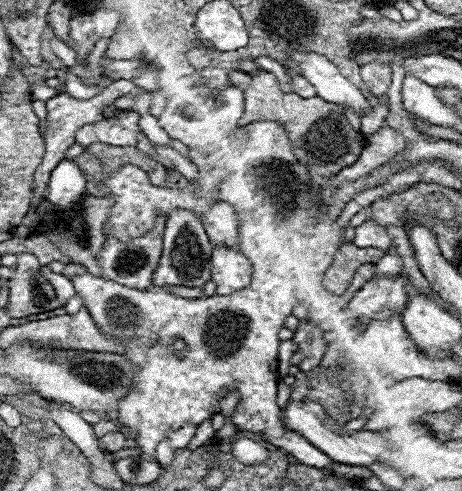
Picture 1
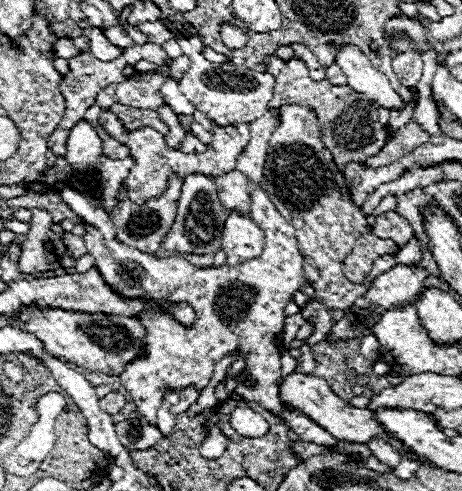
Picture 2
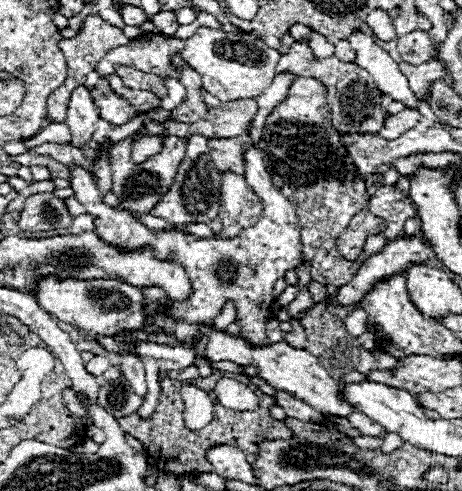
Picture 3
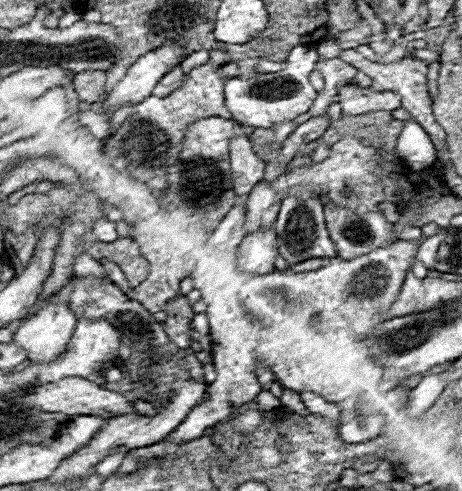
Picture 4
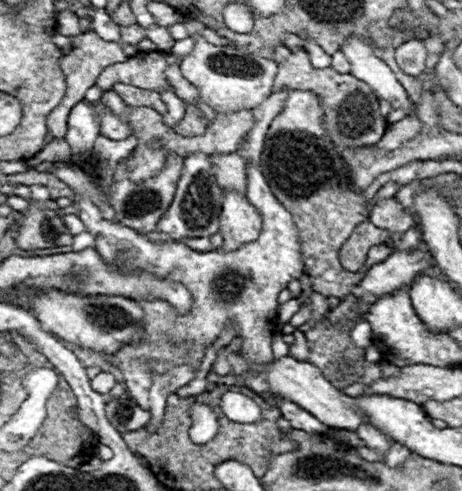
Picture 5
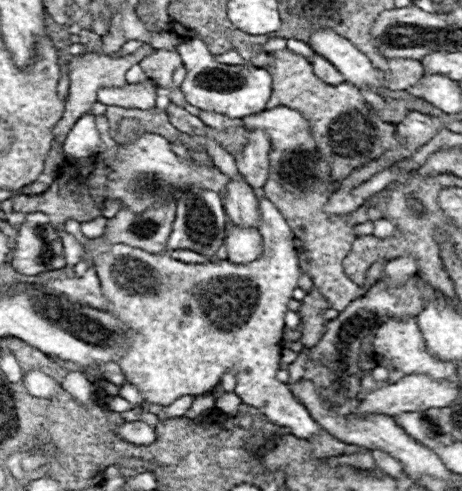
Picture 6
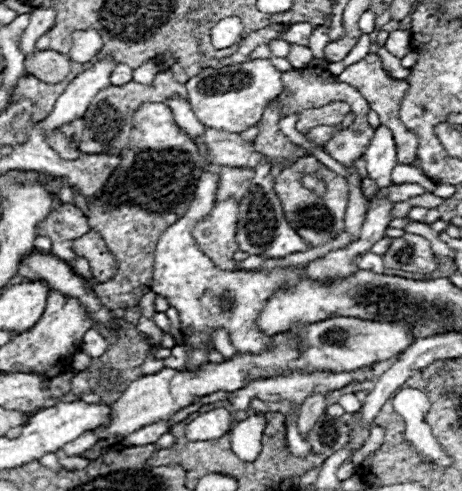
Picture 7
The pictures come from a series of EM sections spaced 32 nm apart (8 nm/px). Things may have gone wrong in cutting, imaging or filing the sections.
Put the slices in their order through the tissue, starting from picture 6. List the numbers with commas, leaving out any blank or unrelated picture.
6, 4, 1, 2, 5, 3, 7

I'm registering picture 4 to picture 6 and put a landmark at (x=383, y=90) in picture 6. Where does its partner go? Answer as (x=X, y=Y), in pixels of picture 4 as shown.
(x=113, y=103)

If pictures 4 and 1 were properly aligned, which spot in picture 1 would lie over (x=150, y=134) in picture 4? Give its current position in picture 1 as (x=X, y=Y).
(x=320, y=133)

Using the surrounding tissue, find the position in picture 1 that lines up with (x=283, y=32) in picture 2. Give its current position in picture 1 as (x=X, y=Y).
(x=250, y=48)

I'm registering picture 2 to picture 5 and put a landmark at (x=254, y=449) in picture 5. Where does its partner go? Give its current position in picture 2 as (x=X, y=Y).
(x=265, y=464)

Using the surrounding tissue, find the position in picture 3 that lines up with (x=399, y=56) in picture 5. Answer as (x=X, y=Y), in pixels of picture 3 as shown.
(x=401, y=46)

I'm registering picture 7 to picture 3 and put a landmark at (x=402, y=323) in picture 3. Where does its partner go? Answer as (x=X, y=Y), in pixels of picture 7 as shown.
(x=48, y=343)

